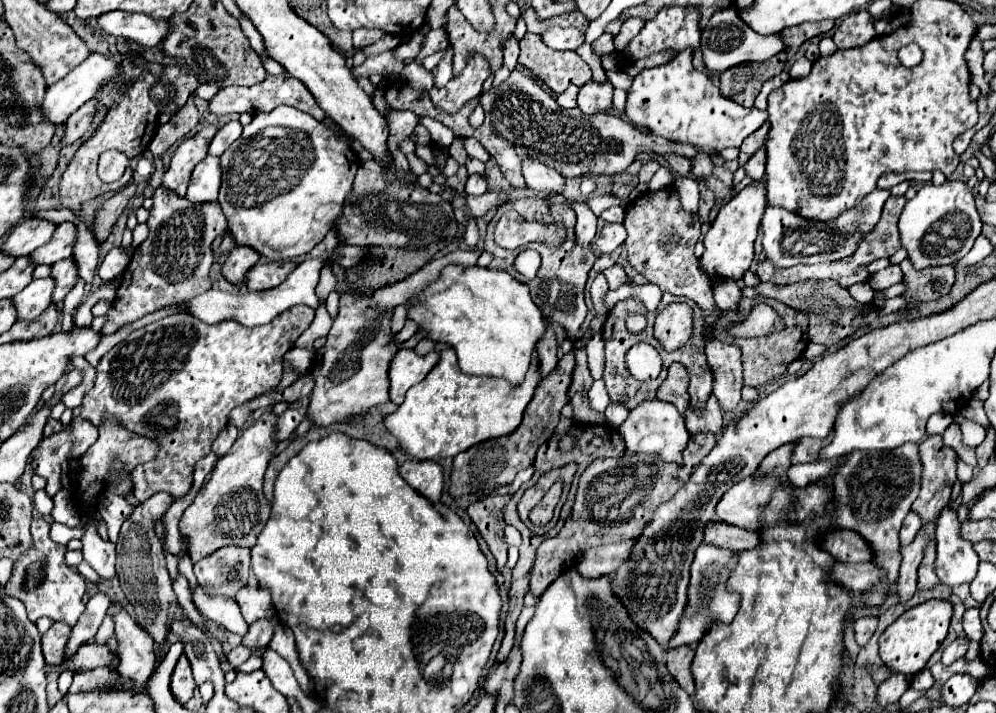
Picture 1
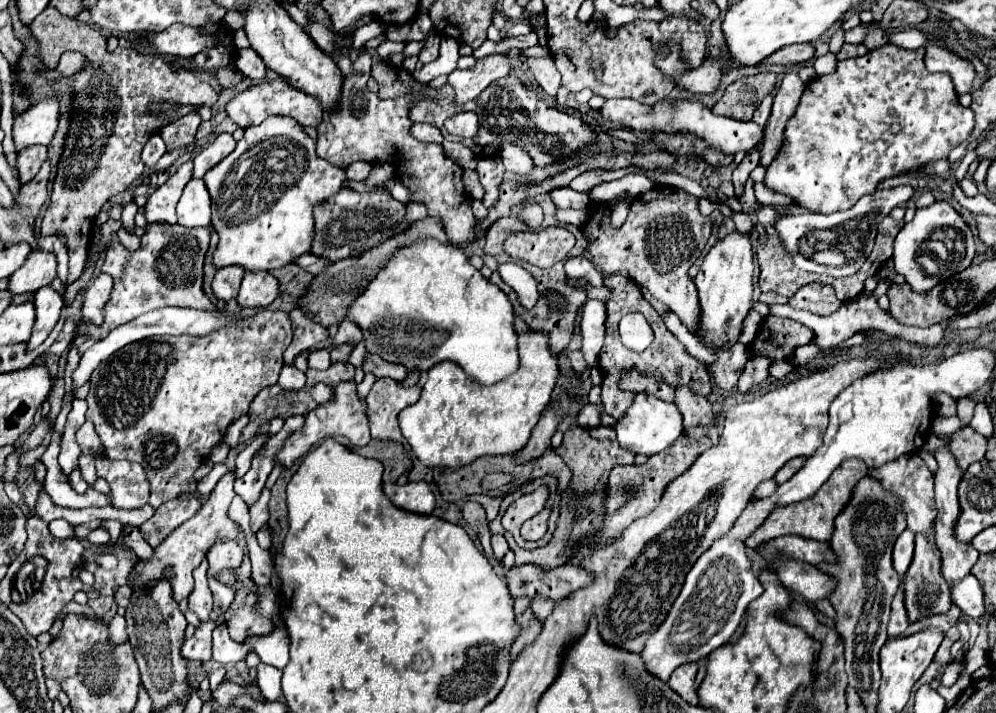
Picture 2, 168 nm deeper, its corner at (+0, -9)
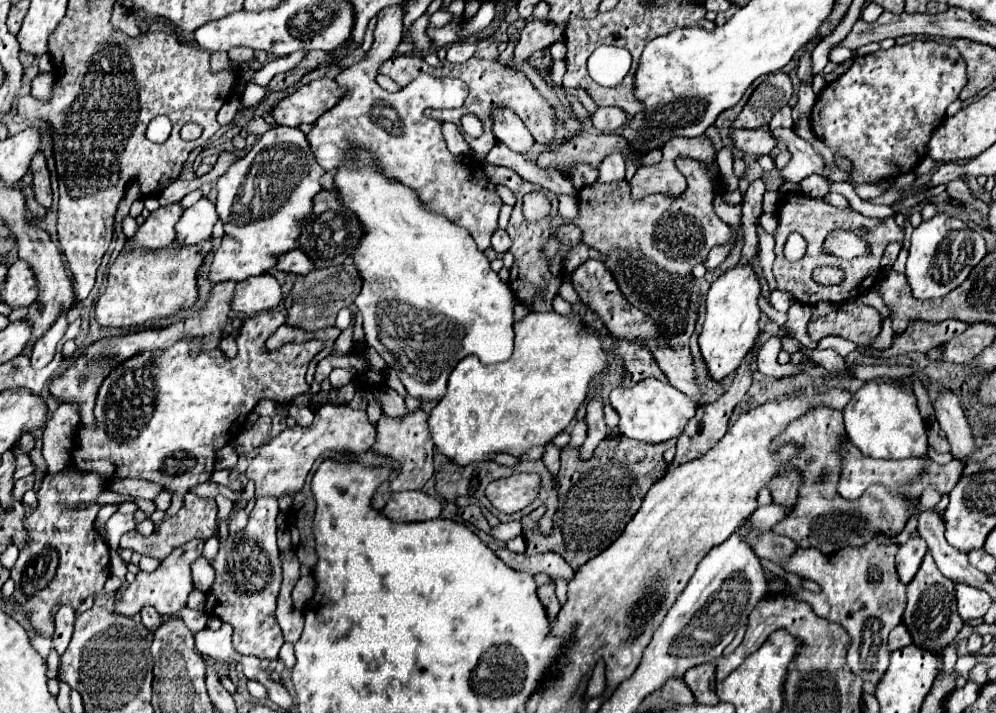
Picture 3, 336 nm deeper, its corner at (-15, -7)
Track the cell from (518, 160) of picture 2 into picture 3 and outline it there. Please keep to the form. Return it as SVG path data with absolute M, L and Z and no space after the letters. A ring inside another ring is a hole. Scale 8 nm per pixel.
M494 108L490 116L492 132L498 142L504 142L510 150L518 154L526 154L532 148L534 138L524 126L524 122L516 116L516 112L512 112L510 108Z

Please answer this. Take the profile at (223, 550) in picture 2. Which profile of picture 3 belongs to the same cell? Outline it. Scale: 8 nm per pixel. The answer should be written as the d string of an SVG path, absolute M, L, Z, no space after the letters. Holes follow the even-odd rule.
M238 510L238 512L232 512L230 516L232 516L230 518L230 534L236 534L248 522L248 514L244 510Z

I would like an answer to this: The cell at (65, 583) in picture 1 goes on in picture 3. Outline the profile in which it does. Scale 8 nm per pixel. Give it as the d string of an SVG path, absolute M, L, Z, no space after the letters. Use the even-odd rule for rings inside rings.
M62 470L58 474L48 474L44 478L40 490L36 492L38 502L40 502L38 510L32 512L24 520L24 528L28 530L28 542L20 550L20 556L14 564L14 568L10 570L10 576L16 582L14 600L20 604L20 608L24 608L24 612L28 612L28 616L32 616L32 620L36 620L36 628L40 628L40 632L44 632L44 636L48 636L48 638L54 634L54 624L52 624L50 612L56 604L68 604L72 608L78 608L88 596L98 594L104 588L104 582L108 580L110 546L94 528L94 520L96 520L96 514L100 508L96 504L90 504L84 510L72 508L78 502L94 502L96 496L104 488L106 488L106 482L96 474L74 472L74 470Z

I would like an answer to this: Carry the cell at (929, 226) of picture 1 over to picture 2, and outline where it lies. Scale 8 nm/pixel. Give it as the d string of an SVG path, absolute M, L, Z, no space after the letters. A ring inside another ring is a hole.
M937 200L927 208L917 208L915 218L907 222L897 234L893 250L895 250L893 260L897 272L905 276L907 284L915 292L927 292L935 284L951 278L953 274L959 274L971 264L975 256L971 228L965 224L961 214L945 200ZM933 234L937 234L937 238Z

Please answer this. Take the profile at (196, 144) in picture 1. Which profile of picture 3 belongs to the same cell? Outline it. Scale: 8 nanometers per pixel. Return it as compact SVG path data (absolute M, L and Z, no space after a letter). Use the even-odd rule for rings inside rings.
M178 202L158 208L146 218L146 222L136 230L136 234L128 238L128 248L160 250L172 244L172 236L176 234L174 226L176 226L176 220L180 220L182 212L184 210Z

